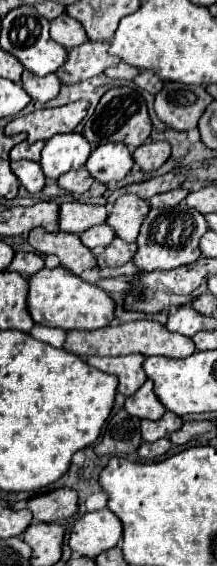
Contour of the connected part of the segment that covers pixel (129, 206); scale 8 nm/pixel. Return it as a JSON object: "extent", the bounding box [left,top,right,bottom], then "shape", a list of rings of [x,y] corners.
{"extent":[107,195,149,241],"shape":[[[123,195],[115,201],[113,211],[107,217],[107,225],[125,241],[135,241],[139,227],[149,213],[149,203],[137,195]]]}

